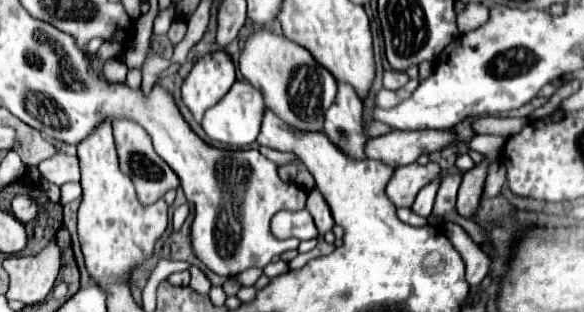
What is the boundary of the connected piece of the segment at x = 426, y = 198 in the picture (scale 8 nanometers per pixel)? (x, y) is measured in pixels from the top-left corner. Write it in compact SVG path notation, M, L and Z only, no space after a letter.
M441 178L435 180L433 184L427 184L415 198L415 204L413 204L413 212L427 218L431 214L431 208L433 208L433 200L435 200L435 194L437 194L437 188L441 184Z

